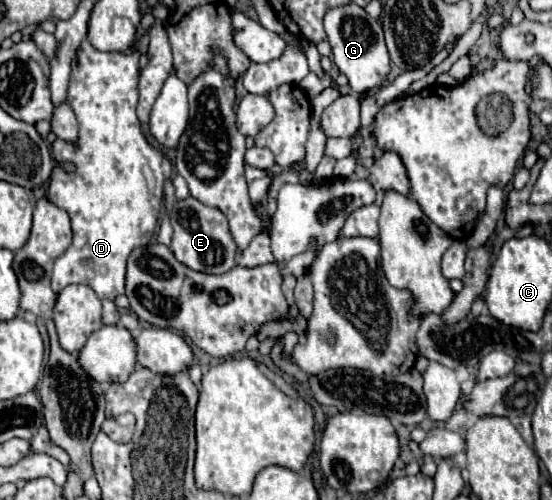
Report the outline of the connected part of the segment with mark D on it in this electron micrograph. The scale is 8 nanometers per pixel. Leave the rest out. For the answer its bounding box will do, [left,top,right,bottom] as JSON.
[47,40,171,300]

